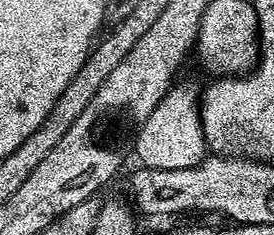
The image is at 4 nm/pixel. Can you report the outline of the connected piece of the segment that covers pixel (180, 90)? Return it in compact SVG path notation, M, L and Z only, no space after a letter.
M173 84L162 101L139 129L134 140L134 155L143 166L158 169L193 168L208 154L204 125L200 117L200 91L188 84Z

